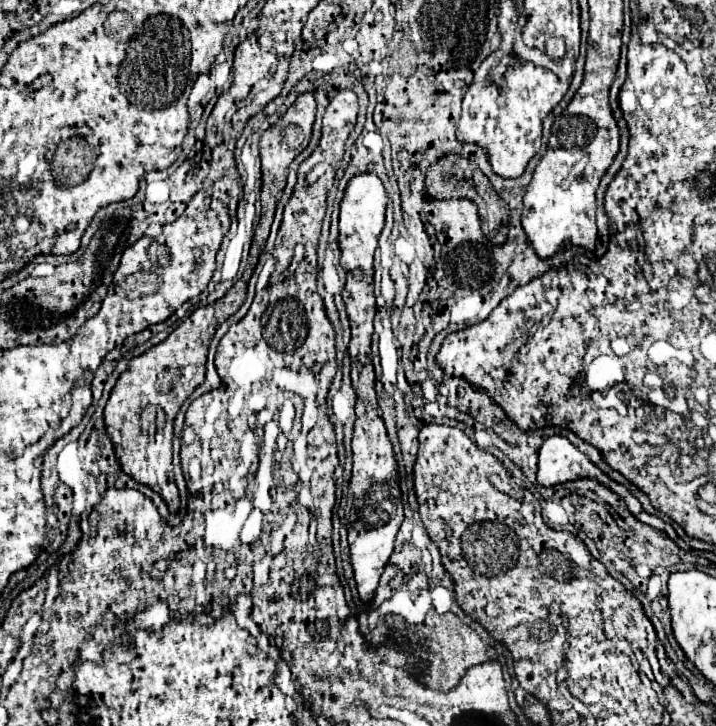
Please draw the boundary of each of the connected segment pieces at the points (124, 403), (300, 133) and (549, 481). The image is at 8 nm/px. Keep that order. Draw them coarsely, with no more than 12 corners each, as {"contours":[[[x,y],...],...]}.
{"contours":[[[246,280],[128,362],[104,408],[122,472],[178,512],[174,418]],[[300,94],[260,136],[262,214],[270,228],[288,166],[310,142],[314,96]],[[550,436],[538,450],[538,484],[594,478],[616,492],[644,524],[690,546],[658,516],[596,468],[564,436]]]}

